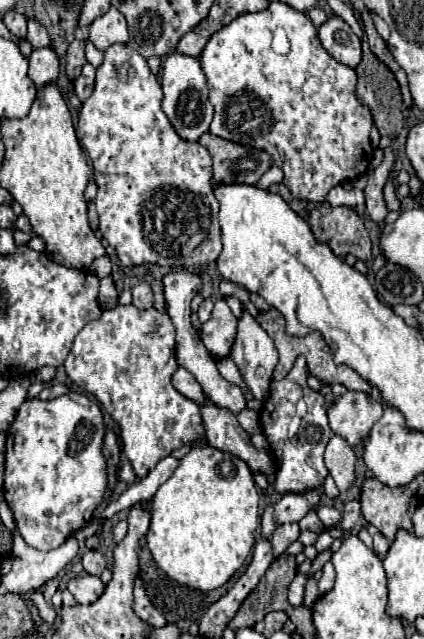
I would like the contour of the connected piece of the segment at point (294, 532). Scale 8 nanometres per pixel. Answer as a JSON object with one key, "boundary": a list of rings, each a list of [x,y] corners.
{"boundary":[[[284,523],[284,525],[278,525],[274,535],[272,535],[272,549],[274,549],[274,555],[280,557],[286,547],[290,543],[294,543],[298,539],[298,523]]]}

